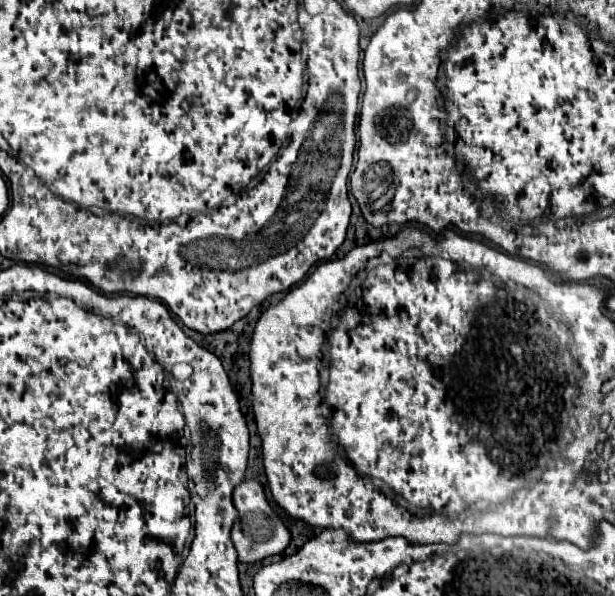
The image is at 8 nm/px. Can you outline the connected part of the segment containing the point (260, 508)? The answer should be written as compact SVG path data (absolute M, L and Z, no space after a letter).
M244 479L236 489L234 489L234 507L238 511L238 517L232 525L232 543L238 553L240 563L256 563L262 561L270 555L280 555L284 549L290 545L290 531L284 525L284 521L272 511L264 487L258 479Z

